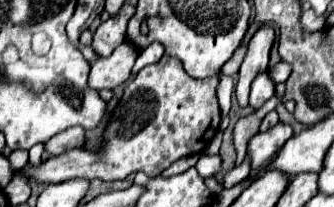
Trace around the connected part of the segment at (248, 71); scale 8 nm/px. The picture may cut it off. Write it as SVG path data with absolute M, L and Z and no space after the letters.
M261 26L249 42L249 50L239 68L239 78L237 78L237 88L235 88L235 98L241 108L245 108L249 104L249 86L251 86L253 78L257 74L265 72L269 66L269 50L273 46L273 38L275 38L273 28Z

